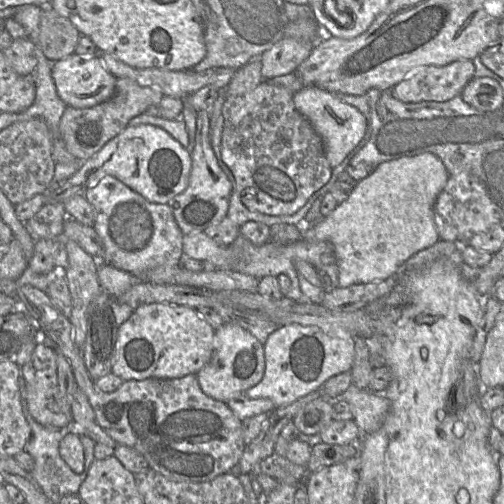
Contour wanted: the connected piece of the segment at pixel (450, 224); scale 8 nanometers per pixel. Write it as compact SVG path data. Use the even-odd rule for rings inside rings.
M450 175L434 205L434 221L440 240L458 245L469 243L476 233L487 231L501 223L501 211L490 198L485 186L473 175Z

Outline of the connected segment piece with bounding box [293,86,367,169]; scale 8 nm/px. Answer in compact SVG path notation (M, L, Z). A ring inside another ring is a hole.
M305 86L294 93L296 110L304 116L320 136L327 161L332 169L337 167L359 144L367 131L367 120L355 107L342 102L335 94L313 86Z

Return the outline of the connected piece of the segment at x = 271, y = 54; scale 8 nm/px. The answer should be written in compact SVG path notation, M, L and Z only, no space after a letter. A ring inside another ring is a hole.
M283 37L260 56L263 78L271 79L295 71L313 48L310 41Z

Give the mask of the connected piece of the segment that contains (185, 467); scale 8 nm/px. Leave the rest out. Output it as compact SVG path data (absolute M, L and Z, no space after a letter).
M84 361L70 363L78 387L87 395L96 422L118 444L124 444L140 452L154 471L173 481L207 482L229 472L239 464L246 448L242 437L242 421L237 418L227 403L206 395L198 382L197 374L182 378L128 380L114 392L101 391L89 375Z

